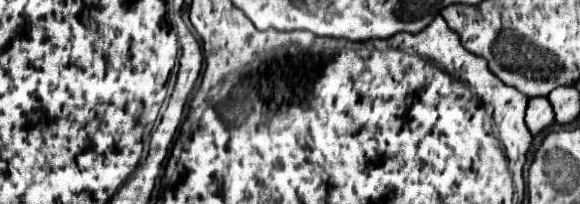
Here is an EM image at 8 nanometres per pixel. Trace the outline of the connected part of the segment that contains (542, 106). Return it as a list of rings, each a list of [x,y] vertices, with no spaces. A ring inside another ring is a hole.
[[[545,96],[529,98],[525,122],[527,122],[527,128],[531,130],[531,134],[541,132],[541,130],[547,128],[553,120],[555,120],[555,114],[553,114],[553,108],[551,108],[551,104],[549,104],[549,100],[547,100]]]

